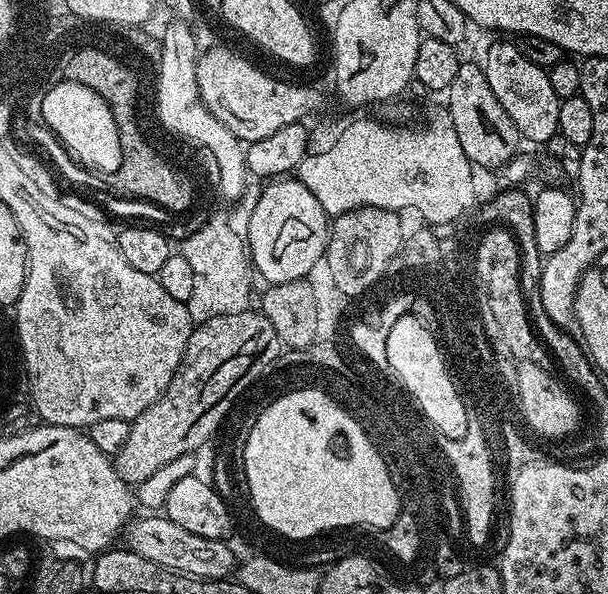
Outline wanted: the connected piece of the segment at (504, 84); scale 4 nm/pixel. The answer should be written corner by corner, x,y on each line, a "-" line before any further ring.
497,39
493,46
485,53
483,68
487,75
487,83
491,83
491,91
495,91
495,99
503,103
503,111
511,115
511,123
521,133
526,142
538,141
544,143
558,133
559,107
562,98
555,95
551,88
548,72
541,69
531,59
527,59
522,46
512,45
512,40

